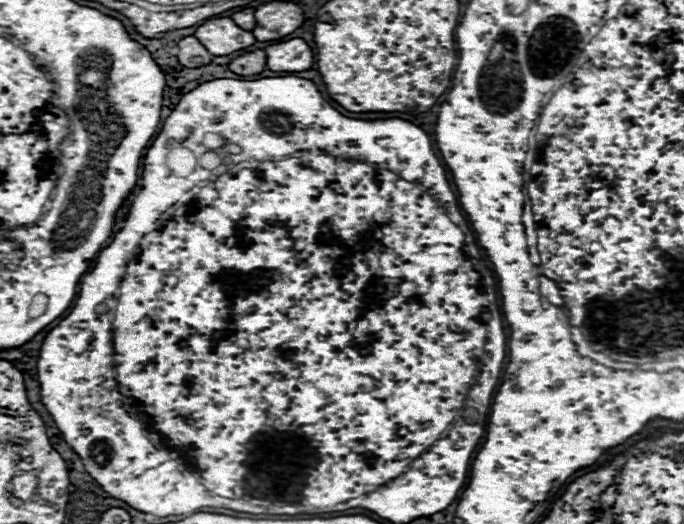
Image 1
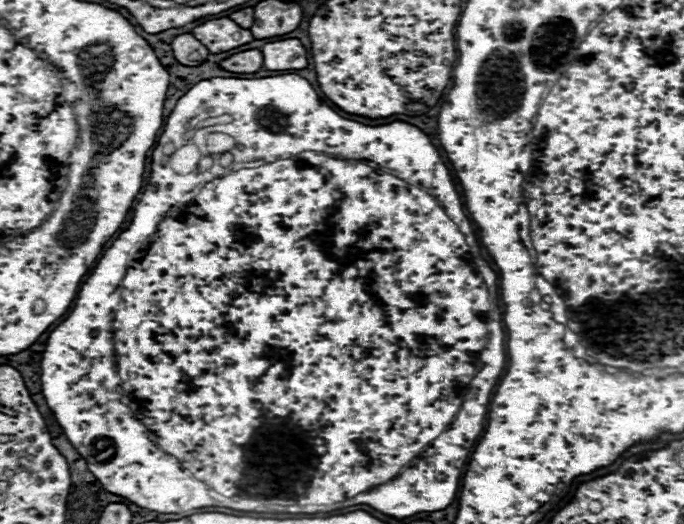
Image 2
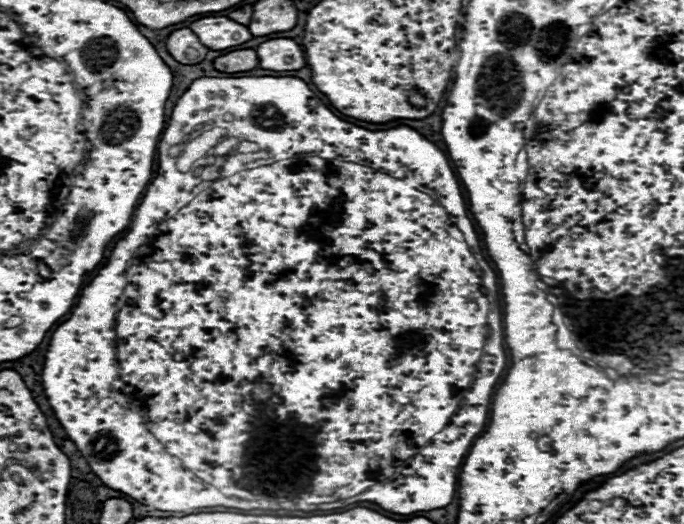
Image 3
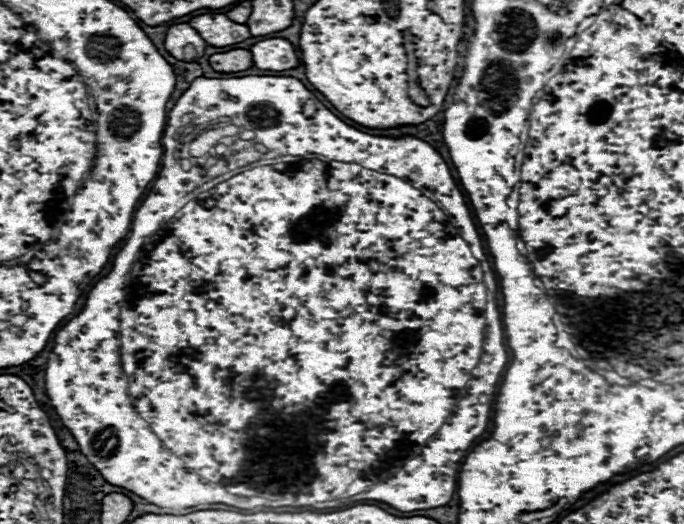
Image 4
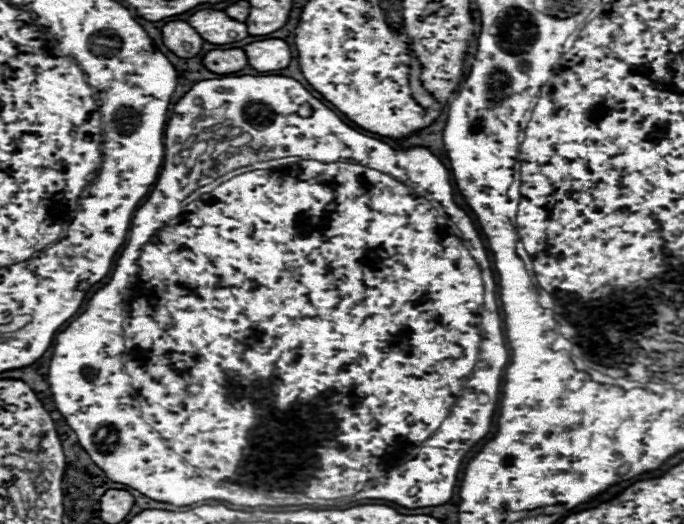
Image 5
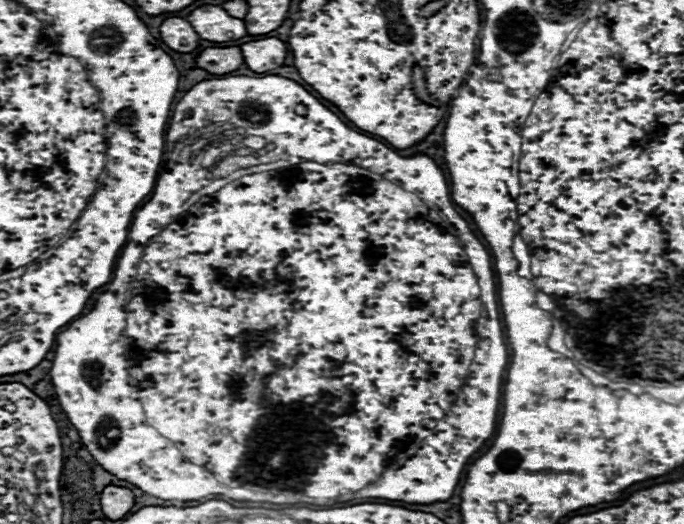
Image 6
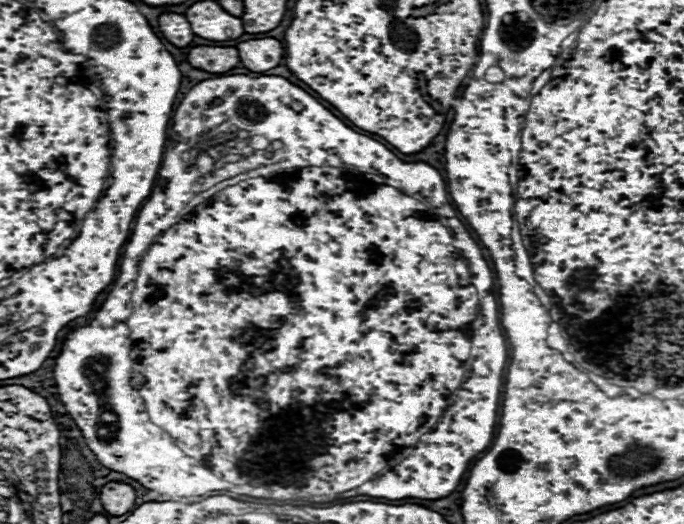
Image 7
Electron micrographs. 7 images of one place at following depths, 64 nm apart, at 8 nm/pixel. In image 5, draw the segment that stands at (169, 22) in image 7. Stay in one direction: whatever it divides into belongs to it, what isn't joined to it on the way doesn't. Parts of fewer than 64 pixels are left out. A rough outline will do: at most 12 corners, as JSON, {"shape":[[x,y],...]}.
{"shape":[[168,22],[164,44],[180,58],[200,54],[204,40],[188,22]]}

